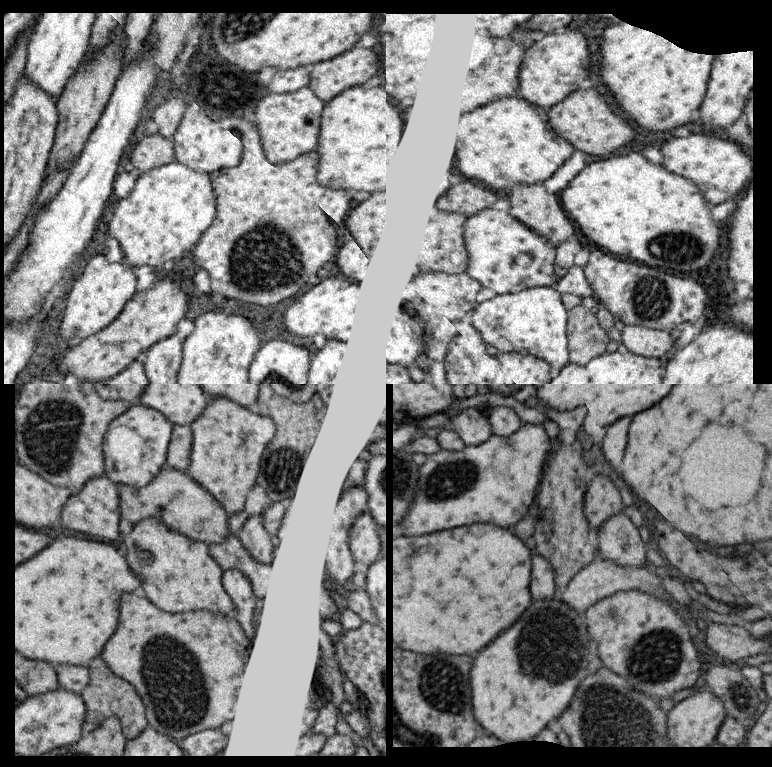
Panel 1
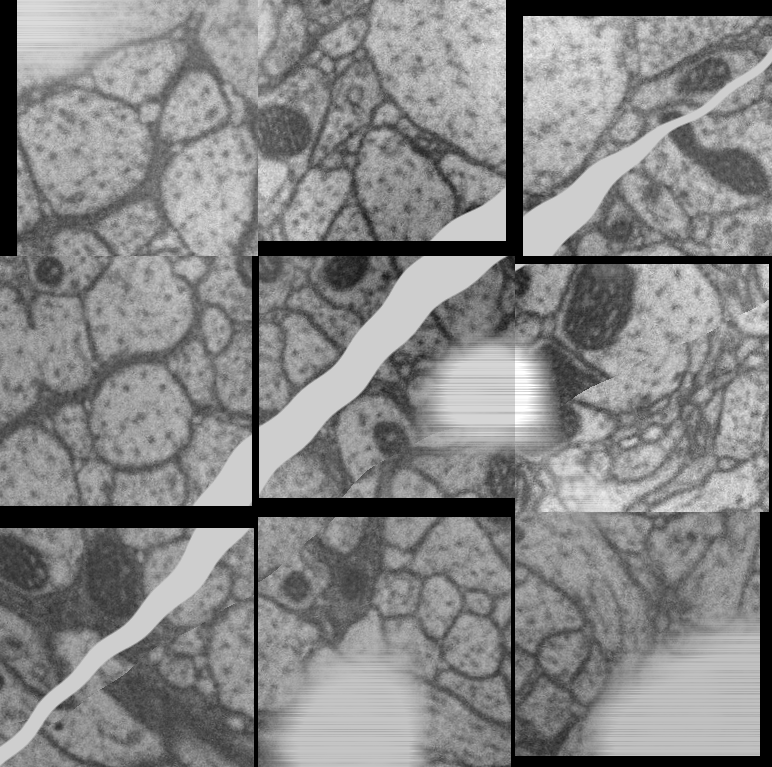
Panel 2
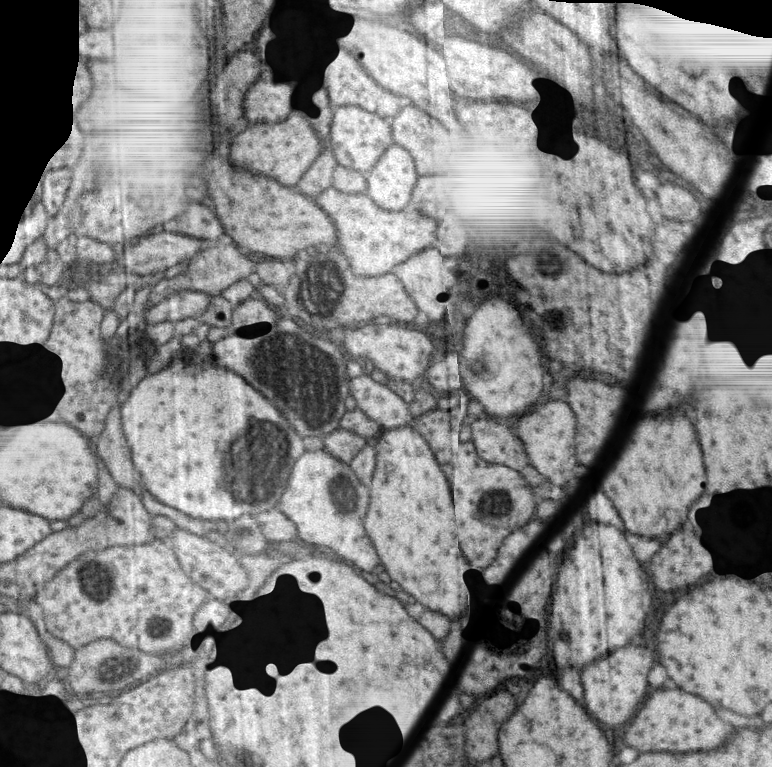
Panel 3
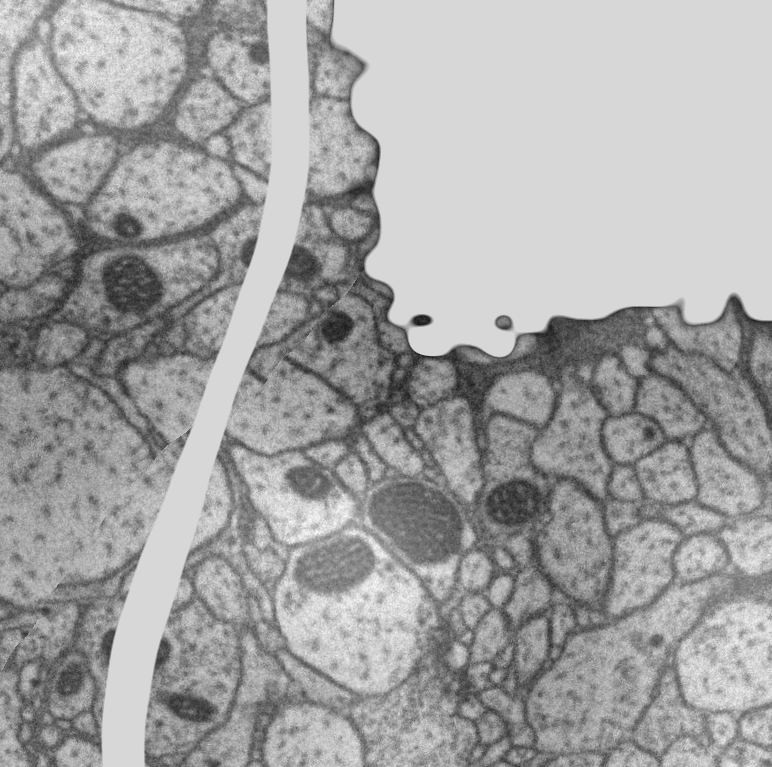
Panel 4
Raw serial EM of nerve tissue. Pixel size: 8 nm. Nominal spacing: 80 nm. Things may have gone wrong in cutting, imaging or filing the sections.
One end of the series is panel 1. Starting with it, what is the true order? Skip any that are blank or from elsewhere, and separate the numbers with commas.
1, 4, 3, 2

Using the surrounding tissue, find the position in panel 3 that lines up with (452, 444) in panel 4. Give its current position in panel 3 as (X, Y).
(383, 352)

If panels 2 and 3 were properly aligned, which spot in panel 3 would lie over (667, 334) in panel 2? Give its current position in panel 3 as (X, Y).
(184, 418)

